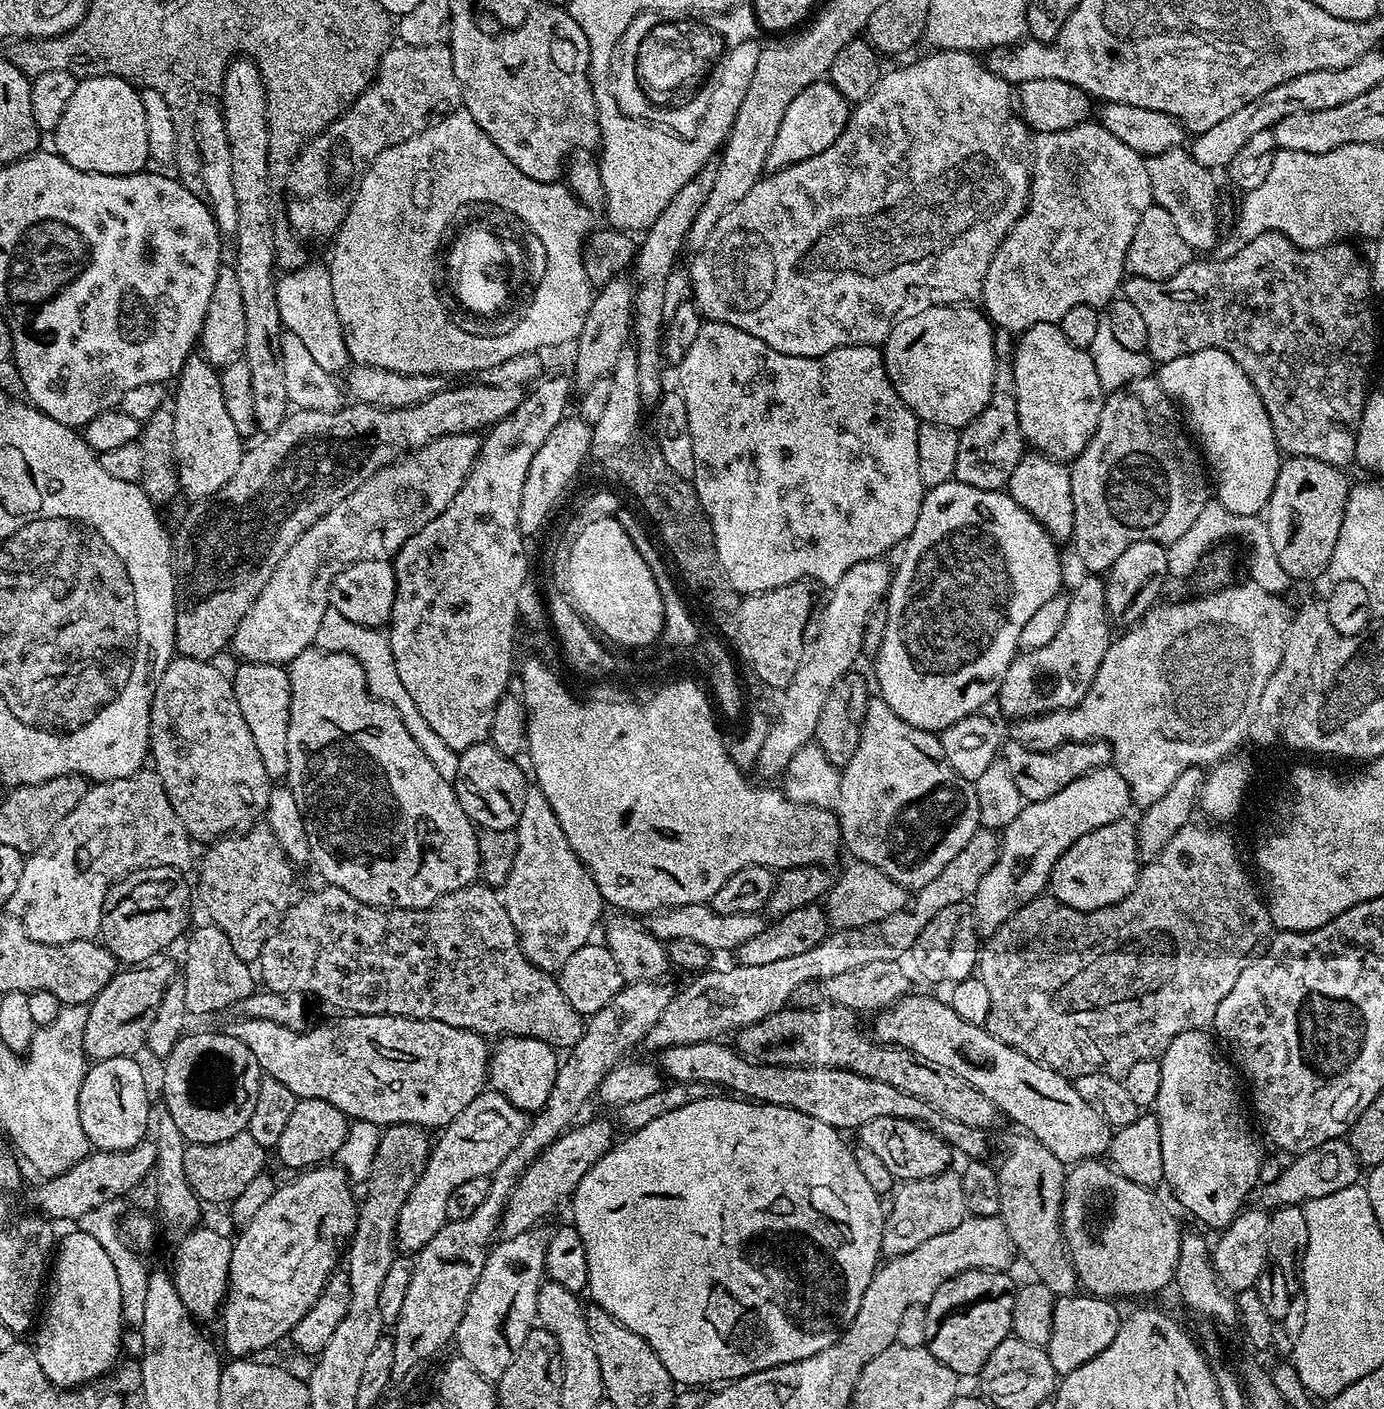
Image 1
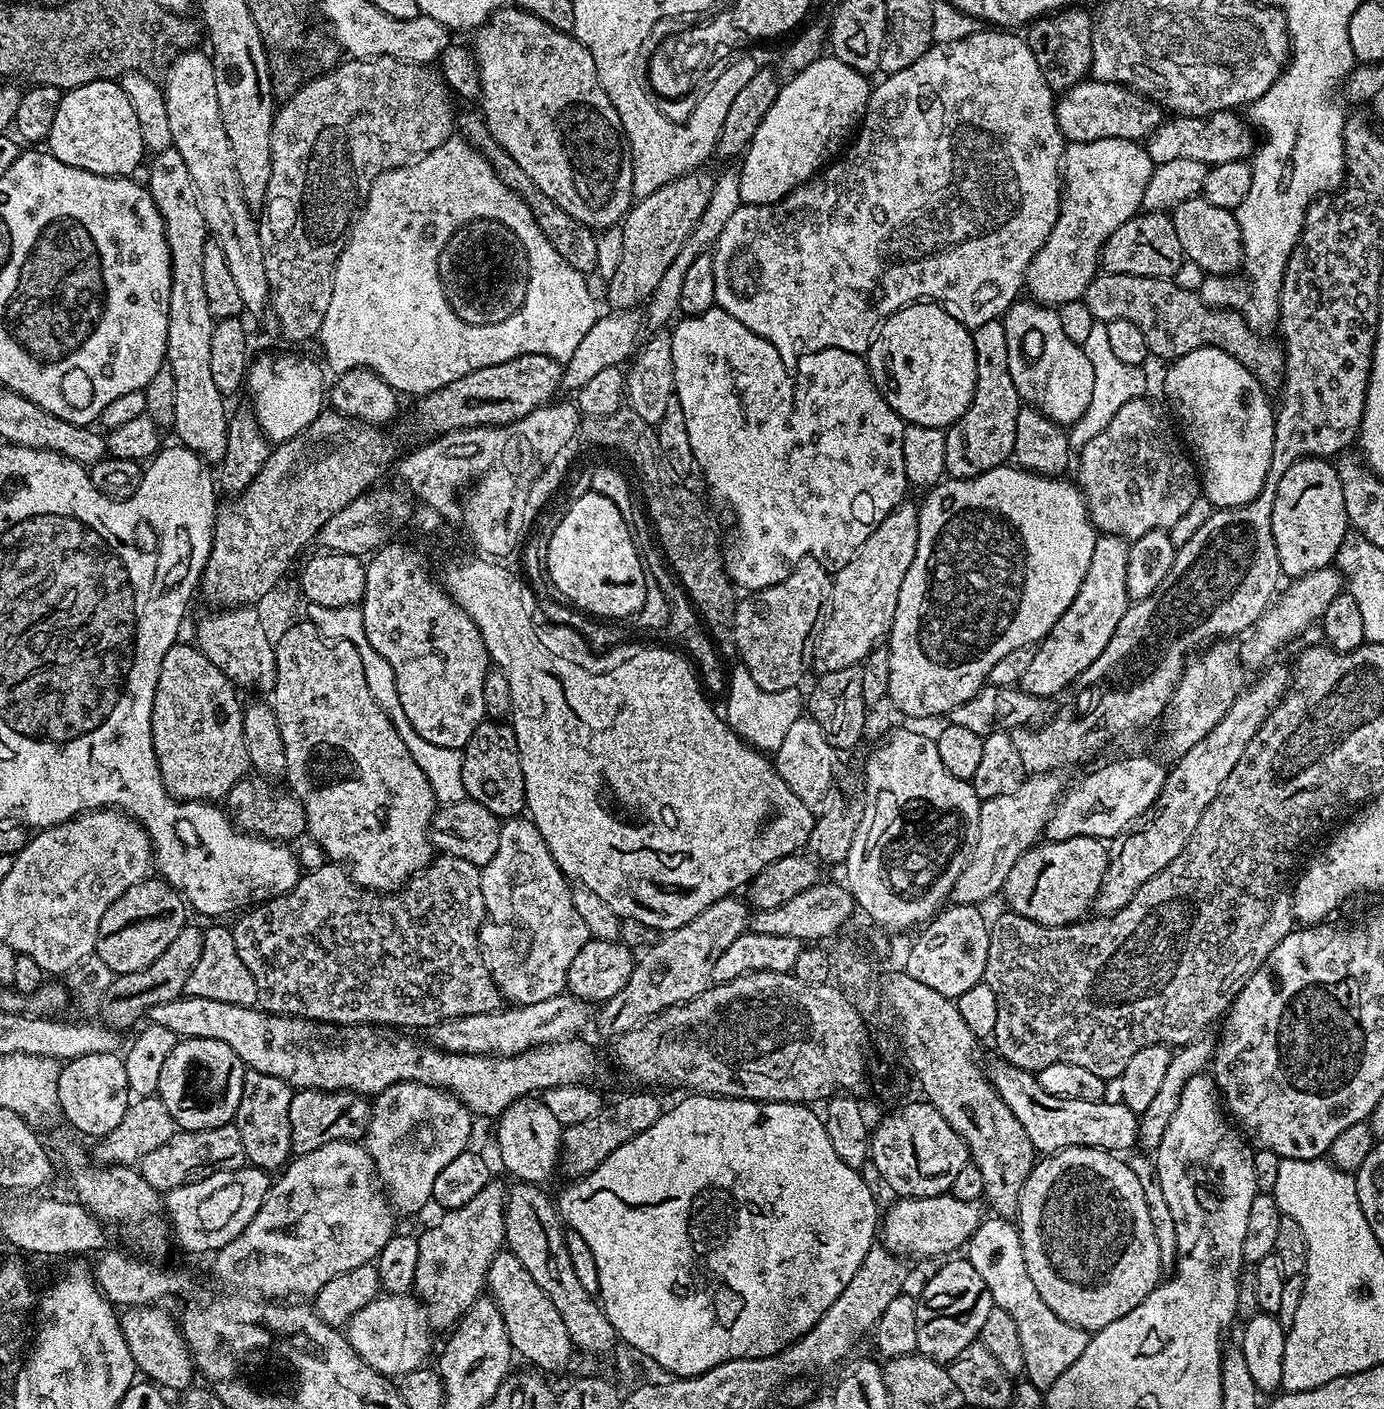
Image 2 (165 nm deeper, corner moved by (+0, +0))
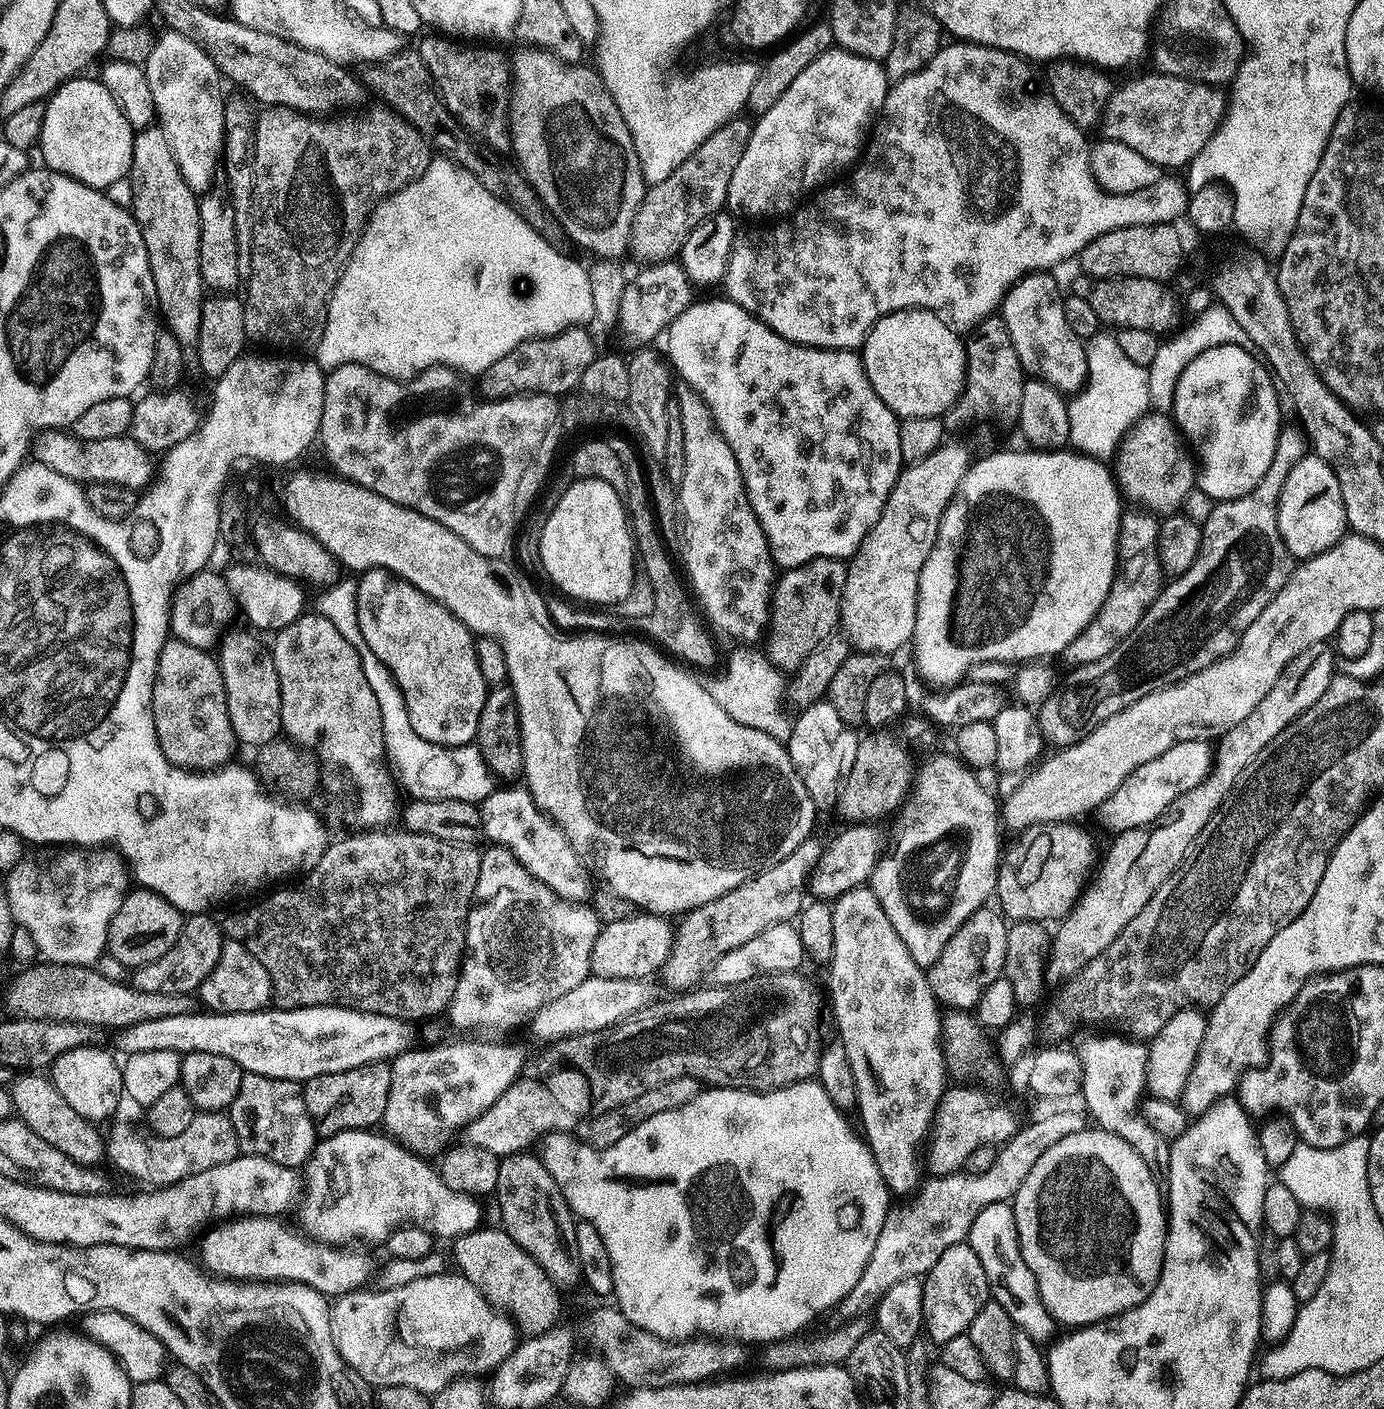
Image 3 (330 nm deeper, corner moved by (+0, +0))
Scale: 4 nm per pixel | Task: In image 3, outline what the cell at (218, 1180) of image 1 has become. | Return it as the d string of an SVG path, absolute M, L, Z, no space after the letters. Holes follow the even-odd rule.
M227 1111L200 1112L182 1130L182 1134L174 1134L174 1138L162 1138L153 1135L152 1140L144 1136L135 1136L136 1128L132 1124L116 1124L112 1133L106 1140L106 1160L113 1164L120 1172L141 1180L144 1184L156 1186L165 1182L185 1180L194 1174L202 1174L214 1166L222 1166L233 1160L240 1152L240 1143L234 1134L232 1119L228 1117Z

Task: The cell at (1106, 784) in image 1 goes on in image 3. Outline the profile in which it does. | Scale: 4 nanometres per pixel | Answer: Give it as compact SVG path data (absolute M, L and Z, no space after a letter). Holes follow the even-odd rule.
M1203 740L1178 742L1170 746L1166 754L1158 754L1158 758L1150 758L1150 762L1138 766L1138 770L1127 776L1122 786L1118 786L1118 790L1114 790L1114 794L1110 794L1100 805L1098 815L1104 819L1105 826L1119 834L1146 826L1165 815L1183 792L1192 792L1203 780L1205 783L1209 779L1214 768L1214 752L1207 746Z

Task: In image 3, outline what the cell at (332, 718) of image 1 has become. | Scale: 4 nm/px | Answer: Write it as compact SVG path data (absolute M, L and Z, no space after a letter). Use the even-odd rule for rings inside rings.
M315 610L305 611L303 616L298 617L294 622L290 622L290 626L279 629L275 633L276 636L270 643L270 651L274 658L274 670L278 670L278 686L280 687L280 727L283 735L287 739L301 745L316 744L320 740L320 736L324 736L320 740L320 747L318 748L319 759L328 756L328 760L340 760L340 764L348 764L348 768L352 768L352 776L356 776L356 780L360 780L360 792L364 792L364 820L382 820L385 825L391 825L393 819L398 816L398 804L396 808L396 792L397 787L394 785L394 779L389 772L386 765L384 755L384 742L382 728L382 714L379 713L378 701L374 698L374 693L370 690L370 685L366 682L366 676L360 666L360 658L356 649L350 642L342 638L342 634L338 632L337 627L333 622L324 616L320 616Z

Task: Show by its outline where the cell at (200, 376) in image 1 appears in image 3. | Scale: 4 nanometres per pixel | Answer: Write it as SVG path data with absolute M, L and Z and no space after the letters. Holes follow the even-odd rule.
M160 127L141 128L133 135L132 168L127 178L132 181L133 190L130 211L140 227L142 242L146 242L159 315L168 322L167 331L174 333L180 344L195 345L206 299L206 285L200 277L200 201L197 193L186 186L186 178L182 178L170 142L166 142Z

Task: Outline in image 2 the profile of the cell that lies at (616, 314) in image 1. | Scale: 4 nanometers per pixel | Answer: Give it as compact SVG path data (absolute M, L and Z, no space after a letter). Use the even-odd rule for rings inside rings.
M693 170L687 176L671 180L649 196L639 197L622 221L622 260L614 276L607 280L608 308L636 310L654 294L662 274L678 258L678 250L696 229L716 185L716 176L705 170Z

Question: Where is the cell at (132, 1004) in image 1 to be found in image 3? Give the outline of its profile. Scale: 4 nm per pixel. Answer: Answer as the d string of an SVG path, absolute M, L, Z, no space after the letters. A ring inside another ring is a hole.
M192 914L183 921L177 941L161 957L135 969L131 973L130 983L139 992L150 994L170 994L171 996L187 996L199 989L202 981L214 970L220 957L222 939L220 928L208 914Z

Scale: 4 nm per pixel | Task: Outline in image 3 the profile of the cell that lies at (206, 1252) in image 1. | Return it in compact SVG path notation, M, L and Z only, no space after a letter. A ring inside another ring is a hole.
M20 1074L11 1081L11 1084L10 1093L15 1115L27 1128L34 1130L34 1134L38 1134L42 1142L50 1142L50 1146L62 1150L62 1154L80 1164L91 1165L94 1162L92 1160L98 1159L99 1156L101 1159L101 1141L100 1144L96 1141L94 1133L84 1132L85 1120L73 1110L70 1102L66 1102L66 1098L62 1098L62 1094L58 1094L58 1090L47 1075Z

